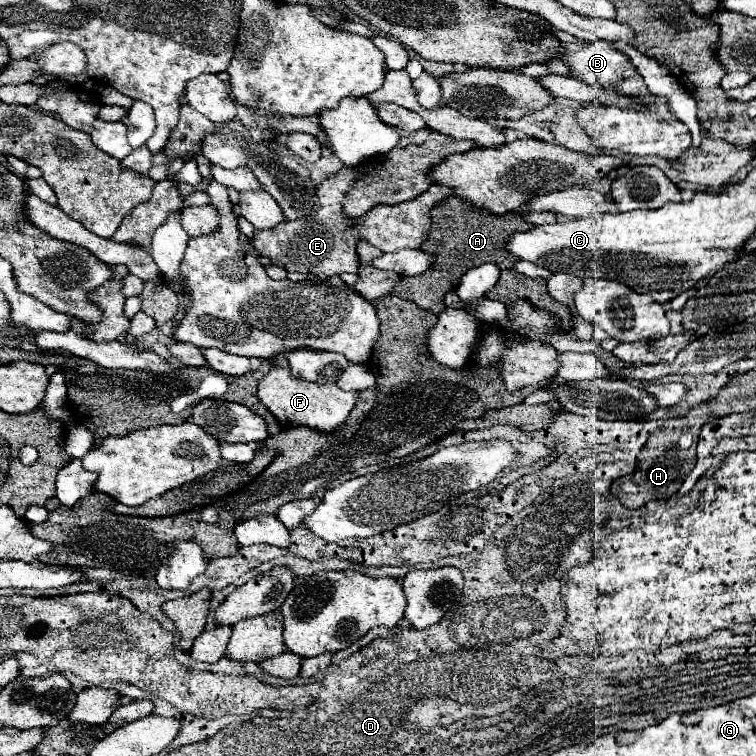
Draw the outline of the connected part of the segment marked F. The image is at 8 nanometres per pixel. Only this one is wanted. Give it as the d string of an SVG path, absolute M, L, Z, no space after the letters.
M274 366L258 384L258 398L262 400L262 404L276 416L276 420L280 422L282 428L294 428L294 426L308 426L308 428L316 428L322 432L334 432L336 428L340 428L350 410L356 404L356 392L344 392L340 390L336 384L332 386L318 386L314 382L304 382L304 380L296 380L290 374L288 366Z

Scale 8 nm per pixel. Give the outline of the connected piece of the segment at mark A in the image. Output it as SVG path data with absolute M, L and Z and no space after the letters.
M454 196L436 204L430 210L430 218L432 218L432 226L420 250L430 252L434 256L434 264L430 264L430 268L424 274L402 276L398 280L398 286L394 286L390 294L410 300L432 314L440 314L446 308L442 300L444 294L458 288L460 278L466 274L466 270L480 266L484 262L492 262L500 268L512 268L516 262L516 256L508 254L504 250L504 244L512 234L526 232L532 228L532 224L526 222L518 212L496 216L486 210L474 210L468 202L462 202L460 198L454 198Z

